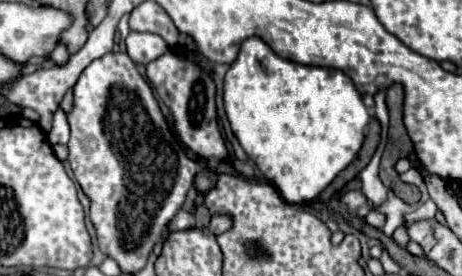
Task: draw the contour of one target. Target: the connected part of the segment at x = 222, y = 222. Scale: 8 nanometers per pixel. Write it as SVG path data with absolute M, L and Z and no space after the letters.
M215 215L215 217L211 219L209 231L211 231L213 235L221 235L221 233L225 233L229 227L231 227L231 219L229 219L229 217L225 217L225 215Z

